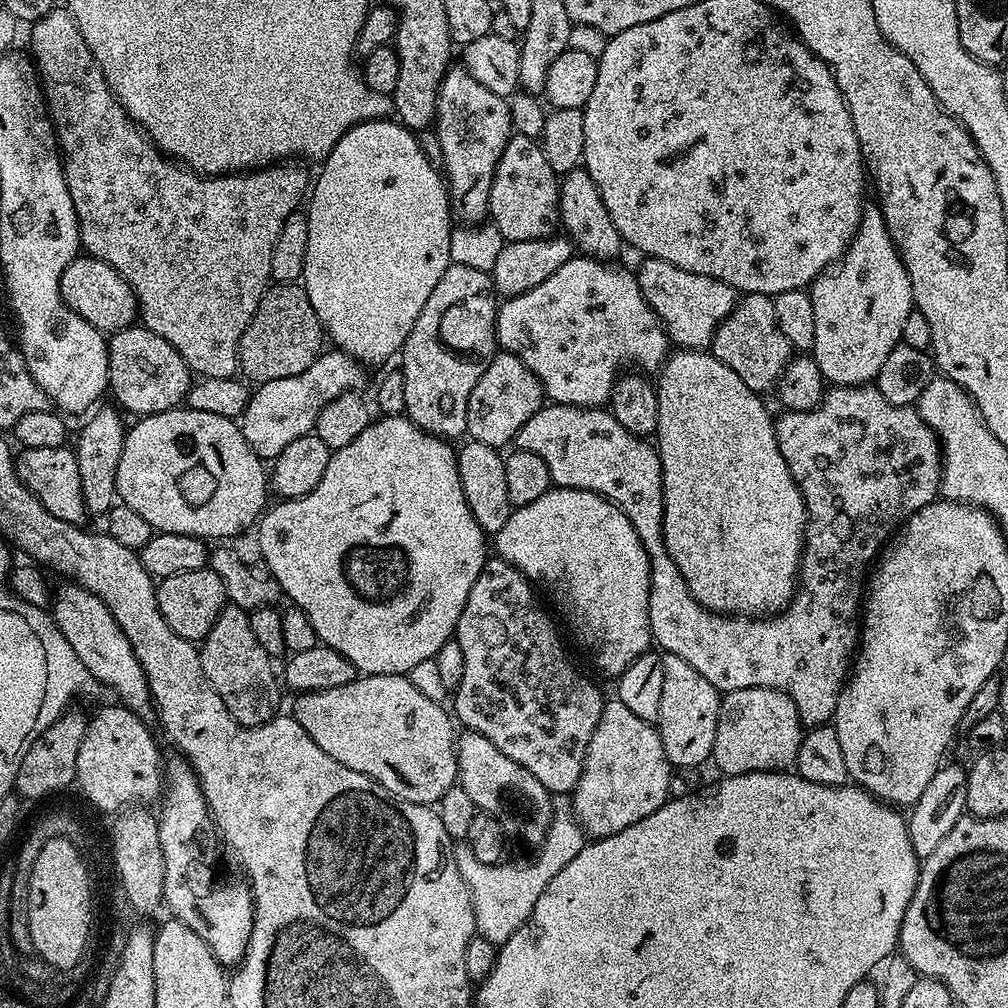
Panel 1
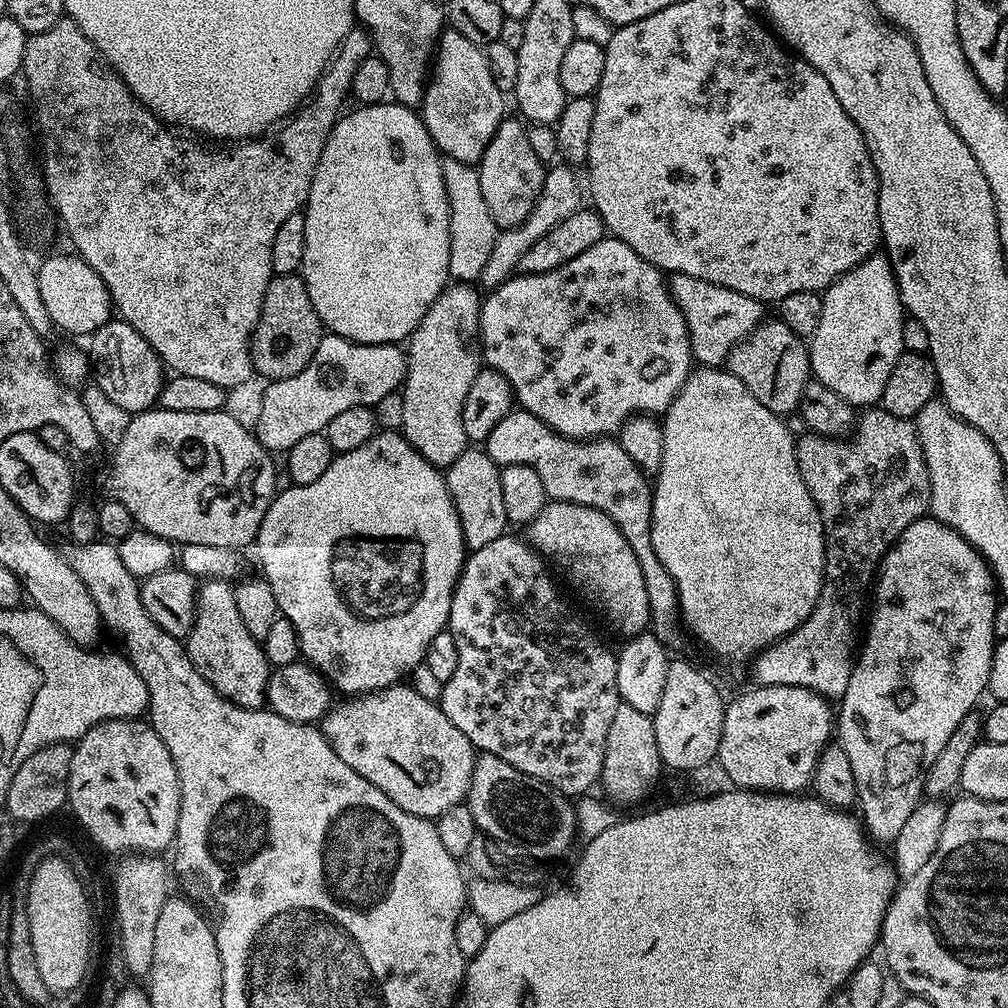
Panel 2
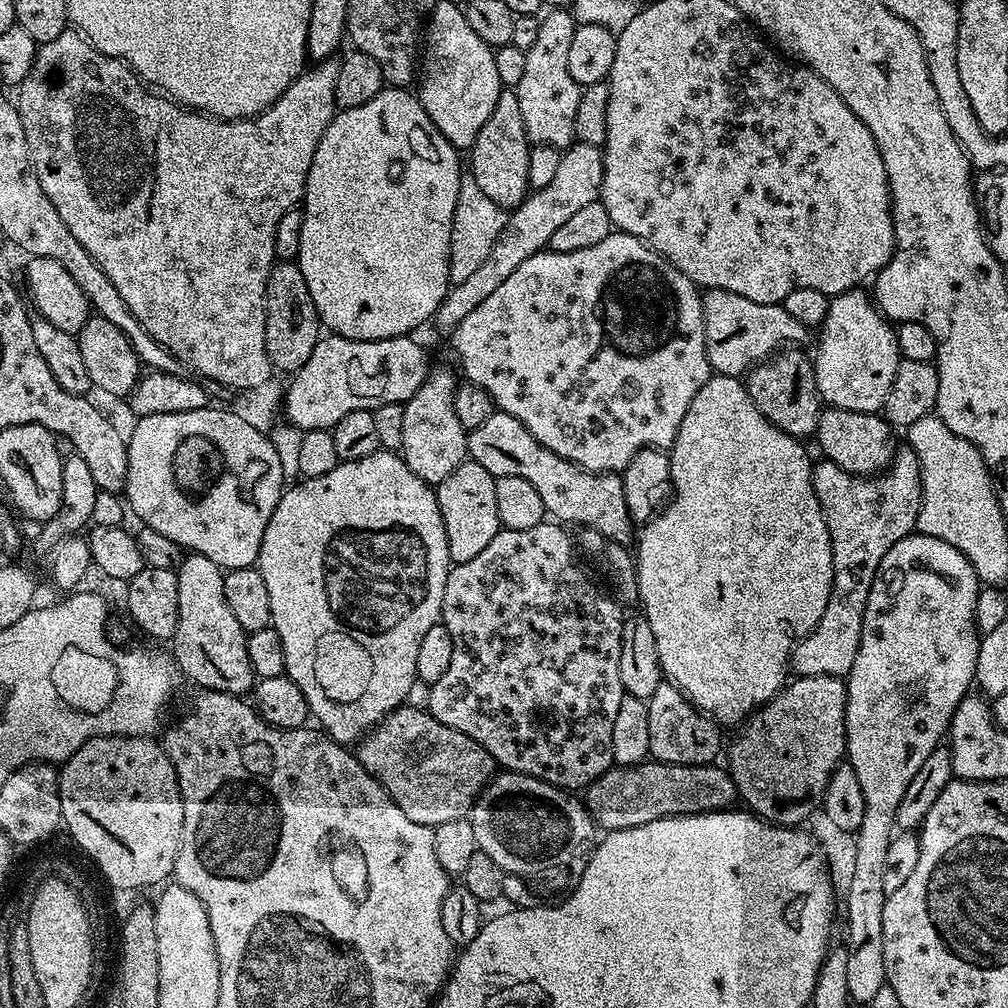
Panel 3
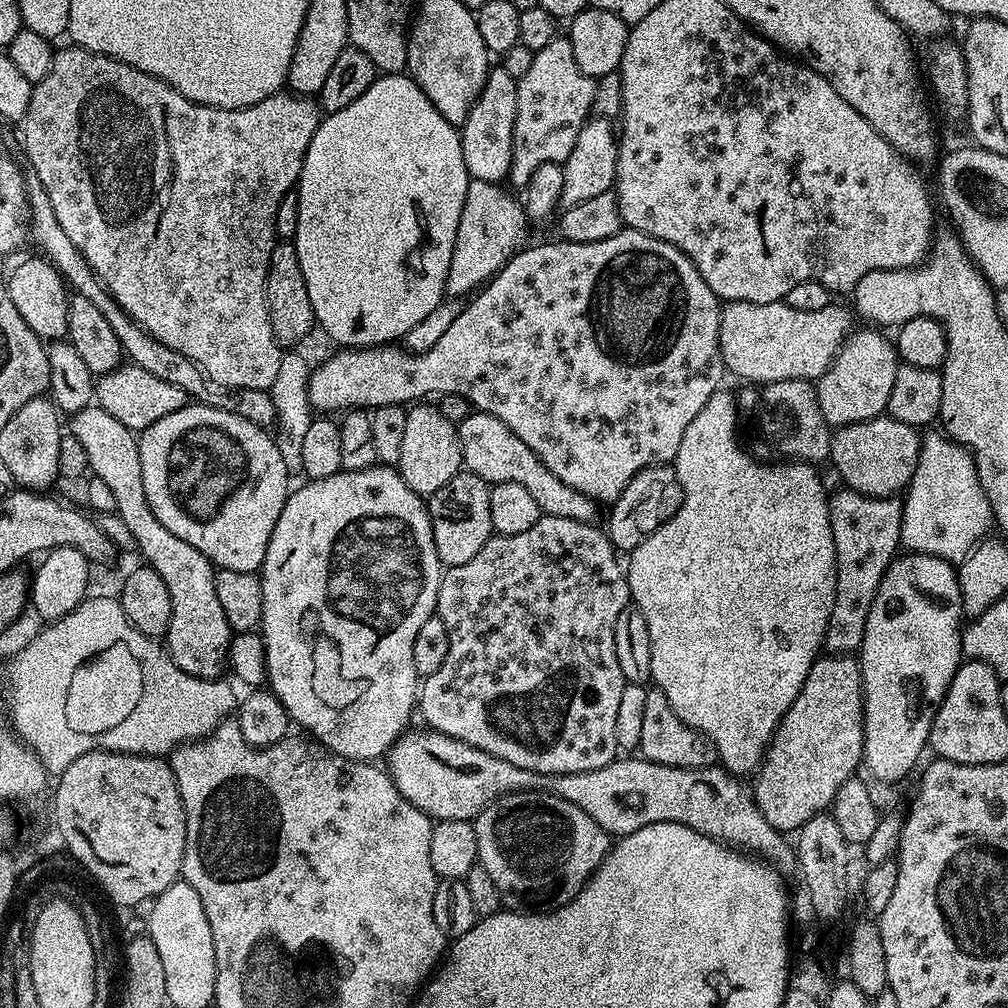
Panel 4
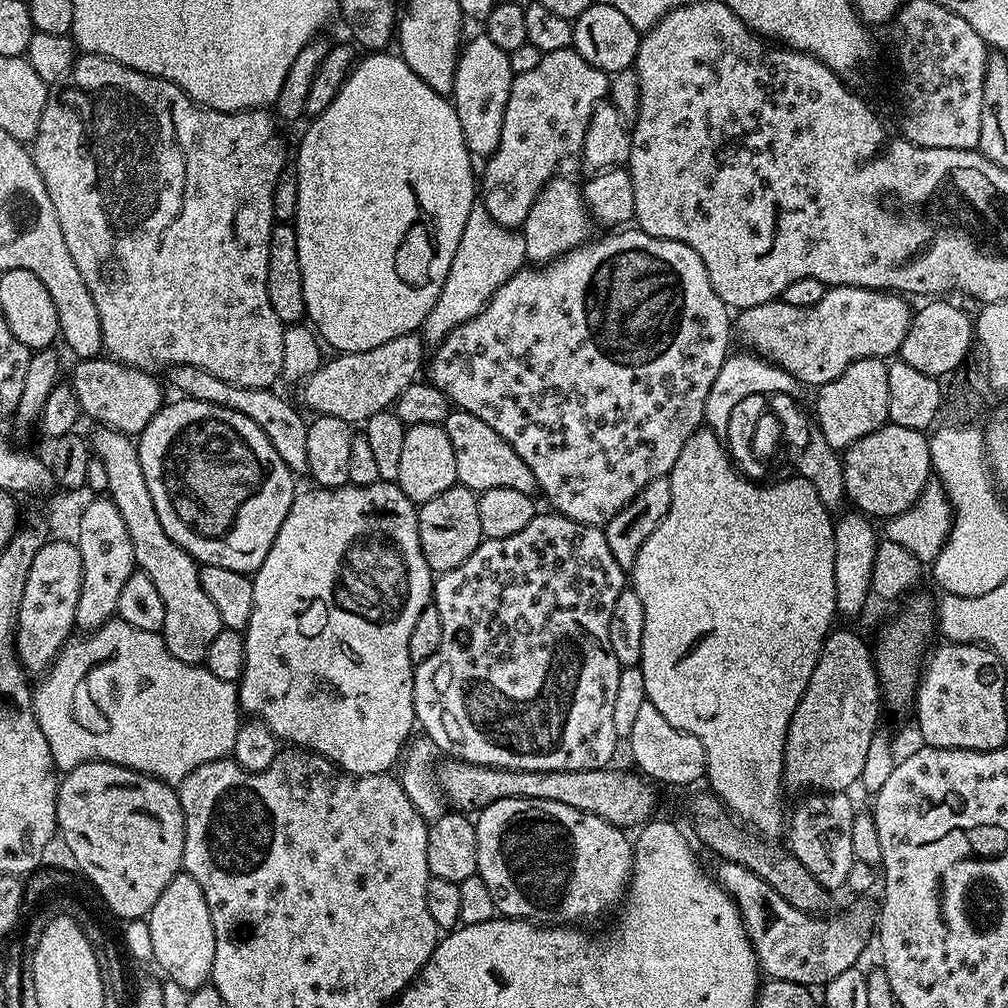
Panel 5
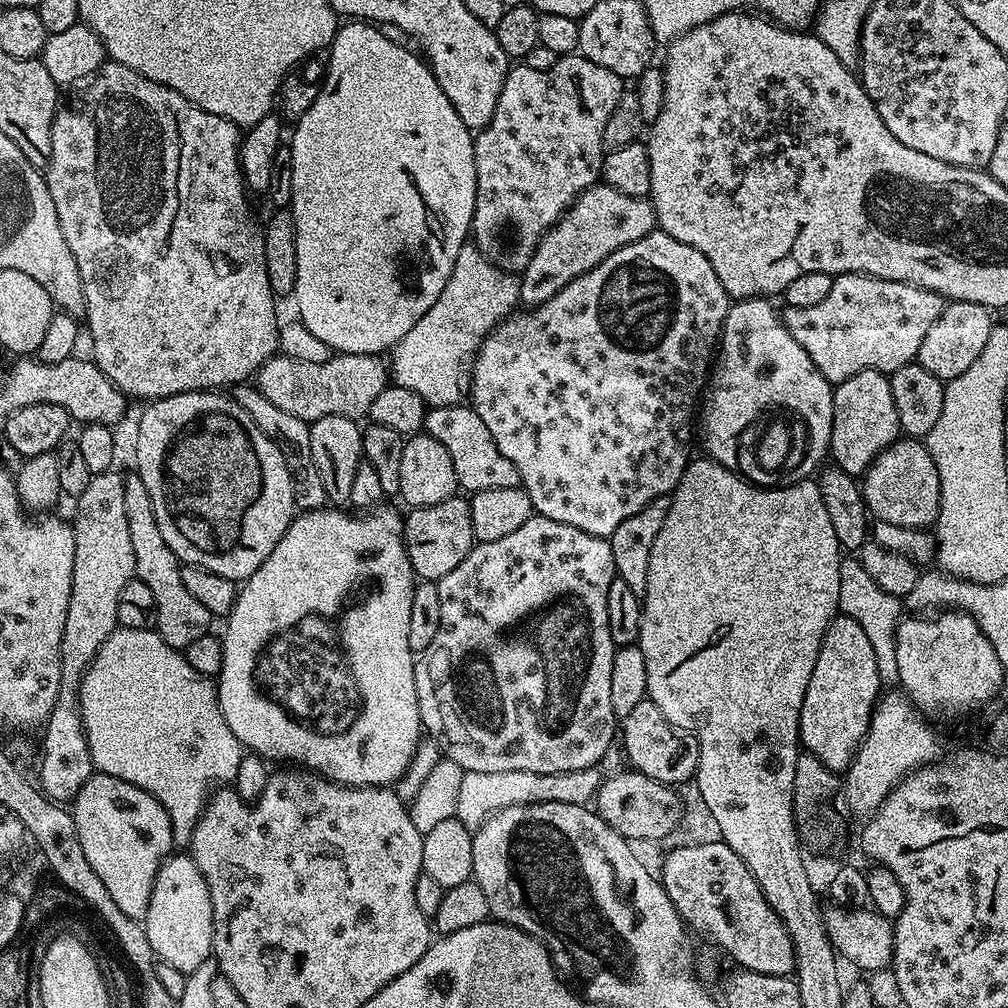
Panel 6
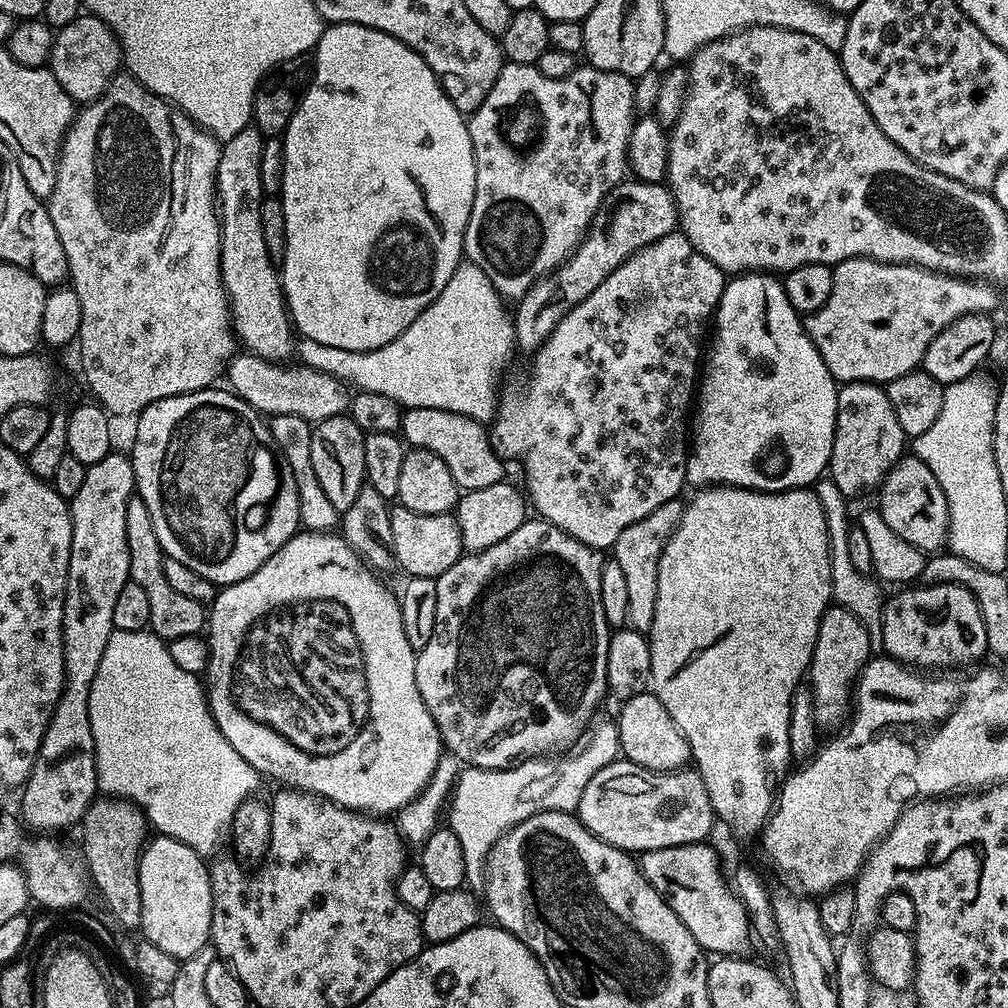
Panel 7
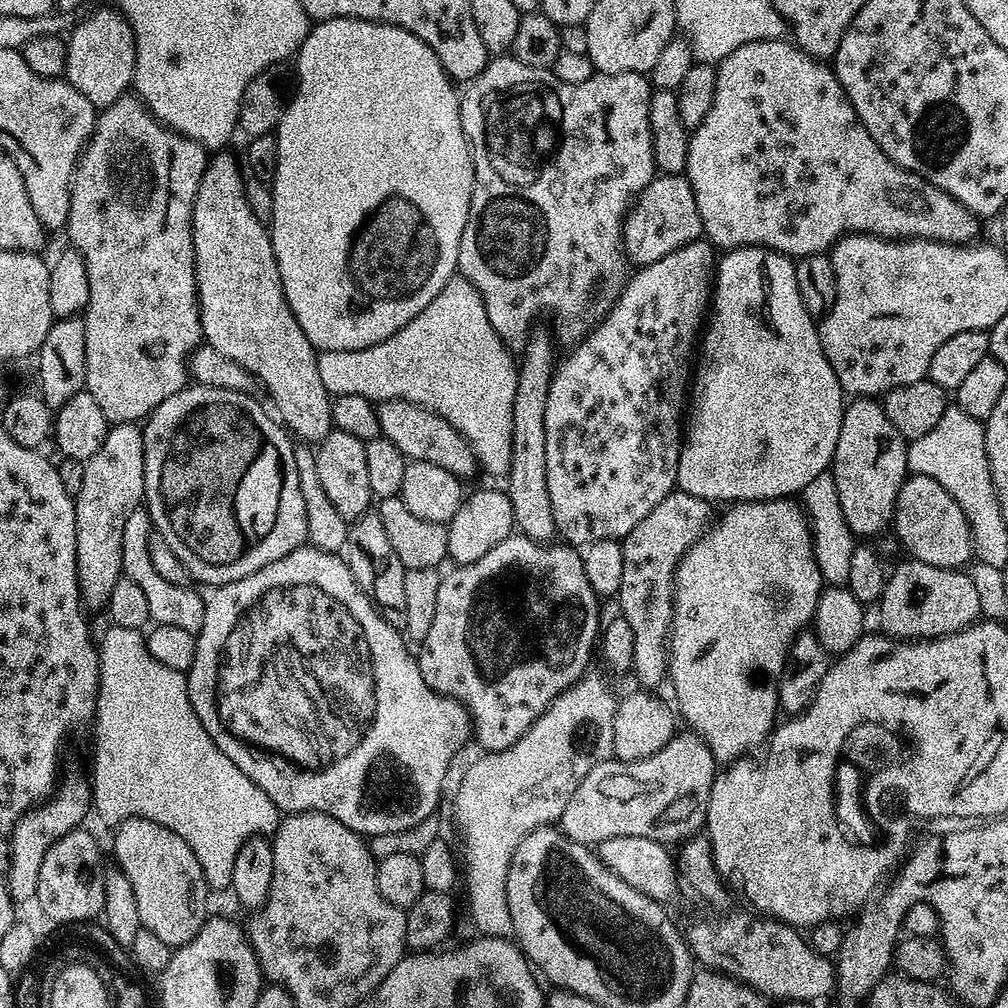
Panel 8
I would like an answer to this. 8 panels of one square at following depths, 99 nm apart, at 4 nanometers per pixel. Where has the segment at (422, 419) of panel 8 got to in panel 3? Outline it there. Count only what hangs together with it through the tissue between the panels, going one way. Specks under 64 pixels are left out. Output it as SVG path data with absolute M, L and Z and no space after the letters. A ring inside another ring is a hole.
M493 410L486 418L486 422L482 422L482 426L468 432L468 455L471 460L478 462L478 466L490 470L490 474L494 477L526 478L526 482L532 483L534 490L538 490L545 513L553 521L564 526L581 524L579 526L581 529L602 534L605 540L614 544L628 546L633 543L634 522L626 506L623 475L614 472L587 472L586 469L579 468L566 458L558 458L558 454L554 454L554 450L546 450L546 446L542 446L542 442L538 442L534 434L530 434L526 426L522 426L522 422L518 422L518 418L499 410Z

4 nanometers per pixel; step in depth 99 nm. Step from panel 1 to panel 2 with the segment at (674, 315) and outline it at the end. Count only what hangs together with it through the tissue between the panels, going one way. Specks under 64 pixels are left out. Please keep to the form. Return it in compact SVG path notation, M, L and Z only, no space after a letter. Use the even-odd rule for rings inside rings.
M690 274L673 275L670 287L678 310L682 310L682 316L686 318L693 361L705 368L721 367L734 346L745 340L766 316L761 301L702 278L690 278Z

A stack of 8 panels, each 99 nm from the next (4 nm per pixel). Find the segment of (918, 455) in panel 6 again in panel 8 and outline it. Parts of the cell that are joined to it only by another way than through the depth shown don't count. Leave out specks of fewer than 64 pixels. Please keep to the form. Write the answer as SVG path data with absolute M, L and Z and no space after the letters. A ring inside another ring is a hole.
M909 475L905 479L896 495L895 528L897 538L904 543L908 551L905 553L911 559L939 568L959 569L973 559L972 532L968 529L968 519L962 514L958 502L954 502L950 494L946 494L946 490L934 482L934 478Z

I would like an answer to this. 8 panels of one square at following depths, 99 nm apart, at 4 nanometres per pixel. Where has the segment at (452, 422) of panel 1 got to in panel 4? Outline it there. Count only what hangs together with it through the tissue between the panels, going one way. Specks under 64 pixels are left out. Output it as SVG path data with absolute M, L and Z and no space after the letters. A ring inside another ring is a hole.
M420 402L408 408L406 431L402 441L402 454L398 471L401 478L422 497L433 496L450 478L462 471L464 459L460 449L460 433L457 425L451 424L432 402Z

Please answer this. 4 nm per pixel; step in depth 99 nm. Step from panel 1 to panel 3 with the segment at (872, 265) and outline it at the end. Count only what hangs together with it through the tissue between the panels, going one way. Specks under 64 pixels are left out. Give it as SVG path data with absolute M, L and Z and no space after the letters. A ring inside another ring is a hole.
M859 287L831 297L826 318L818 329L820 345L814 351L816 391L825 405L842 410L879 413L902 359L896 328L876 307L873 297Z

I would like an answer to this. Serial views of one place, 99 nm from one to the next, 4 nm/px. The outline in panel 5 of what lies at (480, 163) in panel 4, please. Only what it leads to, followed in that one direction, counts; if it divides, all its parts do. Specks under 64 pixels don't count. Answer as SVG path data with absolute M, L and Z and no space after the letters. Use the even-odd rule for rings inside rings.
M477 34L461 47L450 99L456 108L458 122L462 122L462 134L473 157L487 158L498 150L498 142L502 138L502 118L506 118L506 102L510 102L513 75L508 53L494 46L488 36Z

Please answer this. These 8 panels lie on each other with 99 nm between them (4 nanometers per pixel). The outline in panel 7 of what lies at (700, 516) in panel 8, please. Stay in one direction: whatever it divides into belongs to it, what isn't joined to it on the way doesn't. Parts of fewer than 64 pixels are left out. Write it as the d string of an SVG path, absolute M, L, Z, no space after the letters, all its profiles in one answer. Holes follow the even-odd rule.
M677 498L670 502L662 502L642 522L634 522L634 526L626 526L622 534L618 534L618 542L614 546L614 559L618 562L622 574L626 577L626 587L630 606L628 607L628 624L639 632L647 633L654 622L654 602L658 598L658 562L662 558L662 550L672 537L672 531L684 513L685 501Z

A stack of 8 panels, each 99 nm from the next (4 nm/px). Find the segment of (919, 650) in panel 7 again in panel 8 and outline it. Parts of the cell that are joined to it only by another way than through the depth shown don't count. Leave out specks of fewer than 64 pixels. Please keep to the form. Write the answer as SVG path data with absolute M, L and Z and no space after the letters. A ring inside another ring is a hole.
M904 558L893 572L891 569L878 601L879 608L879 631L885 637L901 642L935 640L937 636L961 632L968 625L977 623L981 615L978 590L974 590L974 582L967 571L930 566L911 558Z

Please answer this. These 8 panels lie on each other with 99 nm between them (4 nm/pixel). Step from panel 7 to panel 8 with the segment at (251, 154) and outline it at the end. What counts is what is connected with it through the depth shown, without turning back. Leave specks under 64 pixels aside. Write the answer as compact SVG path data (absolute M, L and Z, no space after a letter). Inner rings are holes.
M228 150L217 151L204 167L202 182L194 198L192 241L196 259L196 293L200 299L200 331L207 347L238 362L238 366L252 373L259 387L261 384L268 391L279 423L297 441L319 442L334 428L332 400L326 386L322 386L322 378L318 378L317 349L312 347L310 338L306 338L302 326L298 326L298 318L294 318L284 297L269 229L258 222L254 210L250 210L244 189L245 177L240 176L240 168L242 172L241 161L239 164Z

